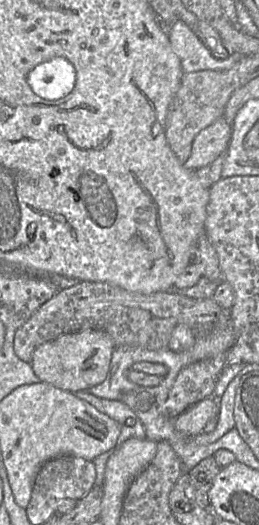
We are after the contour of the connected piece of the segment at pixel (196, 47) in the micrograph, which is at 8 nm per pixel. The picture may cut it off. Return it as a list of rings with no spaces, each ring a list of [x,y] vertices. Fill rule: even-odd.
[[[178,20],[168,27],[169,41],[174,53],[179,57],[185,73],[200,70],[229,70],[243,57],[230,55],[225,59],[214,56],[205,46],[194,29]]]

